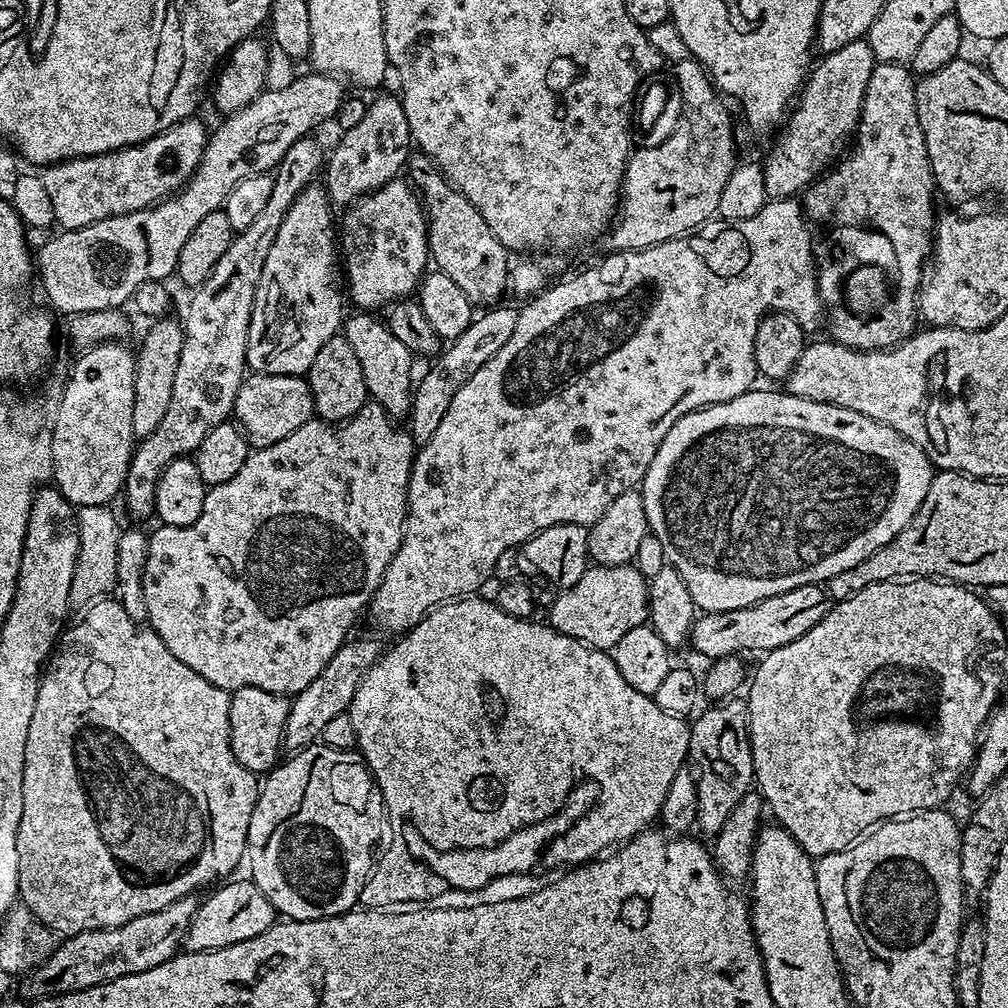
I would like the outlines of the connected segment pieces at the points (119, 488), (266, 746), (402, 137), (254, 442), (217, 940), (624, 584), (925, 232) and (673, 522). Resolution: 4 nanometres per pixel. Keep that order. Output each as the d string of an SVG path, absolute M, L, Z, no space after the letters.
M113 342L111 344L97 344L85 351L84 356L72 368L72 377L64 384L64 393L60 396L60 405L56 408L56 420L51 425L52 430L52 475L54 487L70 501L76 505L77 509L88 506L111 505L112 499L119 497L124 491L124 483L128 477L128 467L132 461L134 451L134 437L132 435L132 423L130 417L134 414L134 374L136 373L136 357L133 349L128 349L129 345L124 342Z
M258 686L240 688L231 693L231 697L230 746L234 750L234 758L238 758L238 762L242 762L246 770L267 774L281 759L284 727L290 714L291 699L270 690L258 690Z
M396 94L380 96L376 101L371 101L366 114L362 114L362 122L353 128L343 129L342 135L344 137L337 142L336 149L327 153L326 167L322 172L328 198L336 206L351 205L375 188L397 179L414 148L412 131L406 122L404 102Z
M252 372L245 375L232 411L235 423L248 439L249 445L258 449L274 446L274 442L282 442L286 434L294 434L298 426L313 419L316 408L312 401L311 386L304 376Z
M232 878L221 883L212 890L217 892L209 891L207 893L209 896L199 901L194 918L188 927L188 933L184 935L182 941L187 951L217 952L219 948L234 946L250 938L258 938L258 934L270 930L272 925L277 923L278 913L274 906L270 906L270 898L266 898L266 894L262 894L262 890L258 890L258 886L253 884L251 879L236 879Z
M635 563L590 566L574 582L572 588L563 589L546 616L547 623L562 634L581 640L589 648L611 650L634 626L648 620L648 580L636 569Z
M877 63L870 74L870 82L866 82L860 120L856 124L850 151L835 167L813 180L802 193L805 217L813 225L829 224L833 234L840 239L840 260L834 261L832 268L819 269L818 287L826 309L826 328L828 324L832 331L829 332L831 339L848 348L890 348L907 340L918 328L918 293L926 272L924 259L927 256L929 259L934 248L938 211L932 205L932 199L937 199L938 189L936 177L932 175L924 131L918 122L916 86L913 73L904 64Z
M749 390L733 400L712 404L709 408L700 408L678 418L678 422L670 426L666 438L662 438L658 454L654 454L654 462L650 462L642 481L651 539L660 543L660 552L668 559L665 561L670 567L682 574L682 582L686 582L686 590L690 590L692 600L701 613L742 610L762 598L770 598L798 586L820 584L834 578L834 574L842 574L842 570L850 570L850 566L858 566L870 558L870 554L889 544L908 525L910 518L914 518L918 506L922 506L922 498L926 498L926 490L930 490L934 475L933 466L924 451L888 424L874 422L874 418L866 418L866 414L858 414L858 410L789 396L784 390L756 391Z

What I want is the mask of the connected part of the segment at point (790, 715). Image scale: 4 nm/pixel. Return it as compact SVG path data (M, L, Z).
M901 578L871 584L866 586L866 590L833 603L818 626L806 630L802 638L767 653L761 659L764 661L757 666L756 673L753 676L751 673L746 701L754 784L764 797L767 811L776 815L775 823L789 832L808 856L819 858L831 852L841 852L844 848L851 848L881 822L947 805L947 800L952 796L952 787L967 777L976 758L978 737L1001 699L1000 676L995 666L984 659L991 654L992 643L1003 642L1005 628L996 609L981 593L980 597L976 592L979 591L939 578Z

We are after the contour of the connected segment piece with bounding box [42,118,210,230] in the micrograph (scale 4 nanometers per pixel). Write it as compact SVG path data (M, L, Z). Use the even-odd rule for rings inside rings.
M189 118L146 142L120 148L117 152L80 156L76 160L47 165L42 175L54 205L56 224L64 230L90 226L102 218L150 208L181 191L196 173L209 135L209 129L204 129L200 118Z

